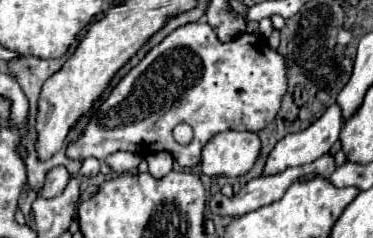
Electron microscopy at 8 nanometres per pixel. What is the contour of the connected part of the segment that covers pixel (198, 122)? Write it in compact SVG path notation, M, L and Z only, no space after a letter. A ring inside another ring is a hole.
M206 20L190 22L176 28L168 34L156 48L152 48L144 60L134 66L102 102L102 106L90 118L90 124L84 130L84 136L78 138L78 144L70 144L66 154L74 160L84 160L88 156L106 160L118 150L128 150L138 156L148 156L150 152L168 150L180 166L194 166L200 162L202 146L222 130L252 130L258 132L270 124L278 112L280 102L286 94L286 58L268 46L266 38L260 34L248 34L220 42L216 32L208 26ZM180 122L186 122L194 128L194 140L190 146L182 146L172 138L172 128Z

